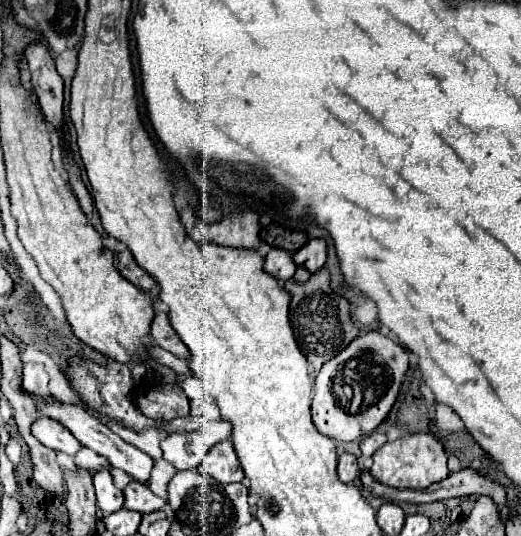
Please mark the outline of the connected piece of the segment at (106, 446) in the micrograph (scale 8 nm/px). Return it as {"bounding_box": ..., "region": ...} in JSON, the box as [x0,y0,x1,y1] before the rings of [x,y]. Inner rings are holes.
{"bounding_box":[35,397,155,485],"region":[[[35,397],[35,401],[37,401],[37,407],[39,407],[41,413],[45,413],[47,417],[63,423],[69,431],[73,431],[73,435],[75,435],[85,447],[89,447],[89,449],[93,449],[95,453],[107,457],[109,463],[111,463],[111,467],[117,467],[117,469],[125,471],[127,475],[131,475],[135,481],[147,485],[149,475],[151,475],[151,469],[153,469],[153,463],[155,463],[147,453],[143,453],[143,451],[137,449],[135,445],[123,441],[123,439],[121,439],[119,435],[115,435],[105,423],[101,423],[97,417],[93,417],[91,413],[87,413],[87,411],[81,409],[79,405],[67,405],[67,403],[59,403],[59,401],[41,401],[41,399],[37,399],[37,397]]]}

